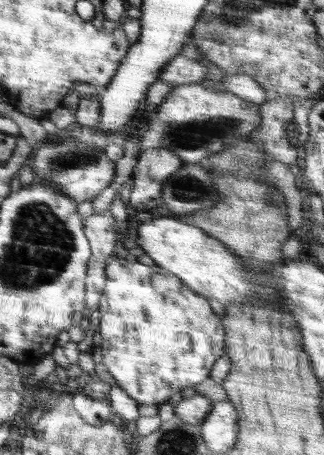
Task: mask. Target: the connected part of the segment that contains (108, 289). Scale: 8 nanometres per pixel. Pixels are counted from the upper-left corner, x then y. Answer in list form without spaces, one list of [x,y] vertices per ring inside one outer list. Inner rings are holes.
[[[114,257],[106,259],[106,263],[106,283],[98,308],[102,336],[99,348],[103,364],[118,386],[140,405],[158,404],[209,378],[212,366],[225,350],[224,325],[212,311],[209,300],[187,288],[175,274],[160,265],[148,266],[134,259],[120,264]]]

